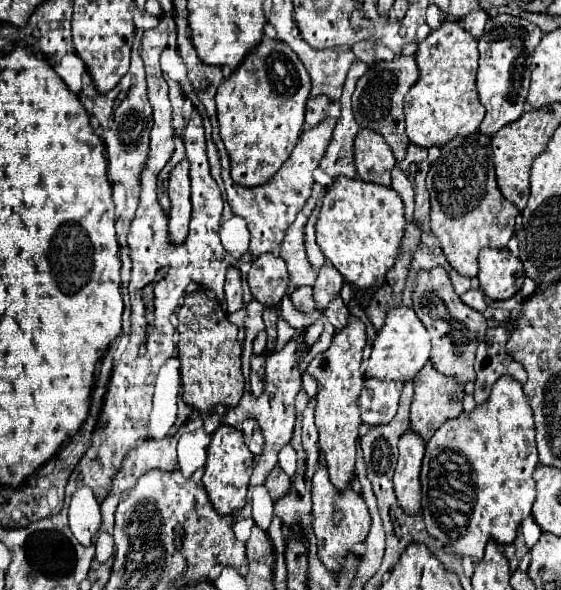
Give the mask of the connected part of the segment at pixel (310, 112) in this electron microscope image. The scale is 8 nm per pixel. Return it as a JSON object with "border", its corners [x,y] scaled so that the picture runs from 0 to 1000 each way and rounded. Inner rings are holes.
{"border":[[[581,161],[553,164],[553,168],[545,171],[545,212],[553,212],[553,215],[567,212],[567,208],[581,198],[585,175],[588,175],[588,168],[585,168]]]}

